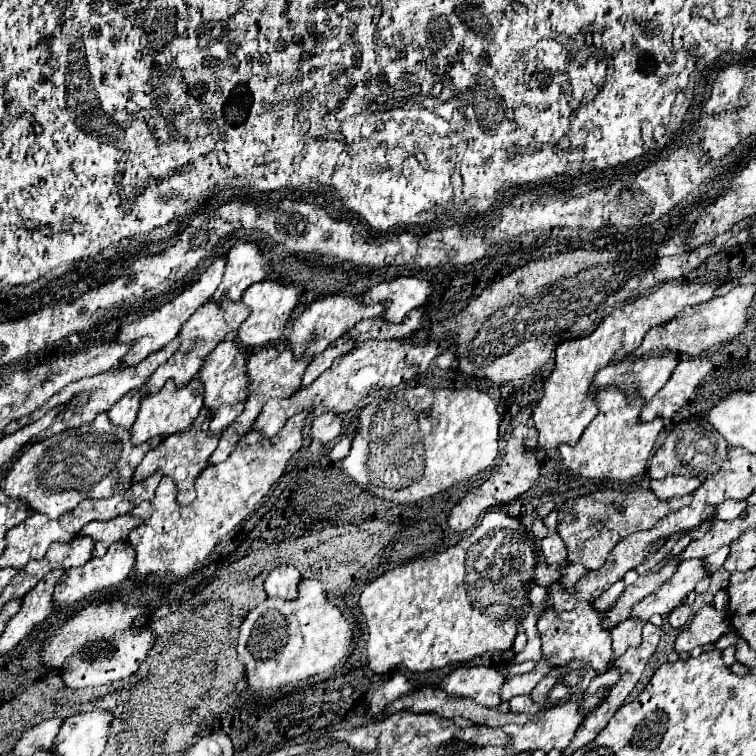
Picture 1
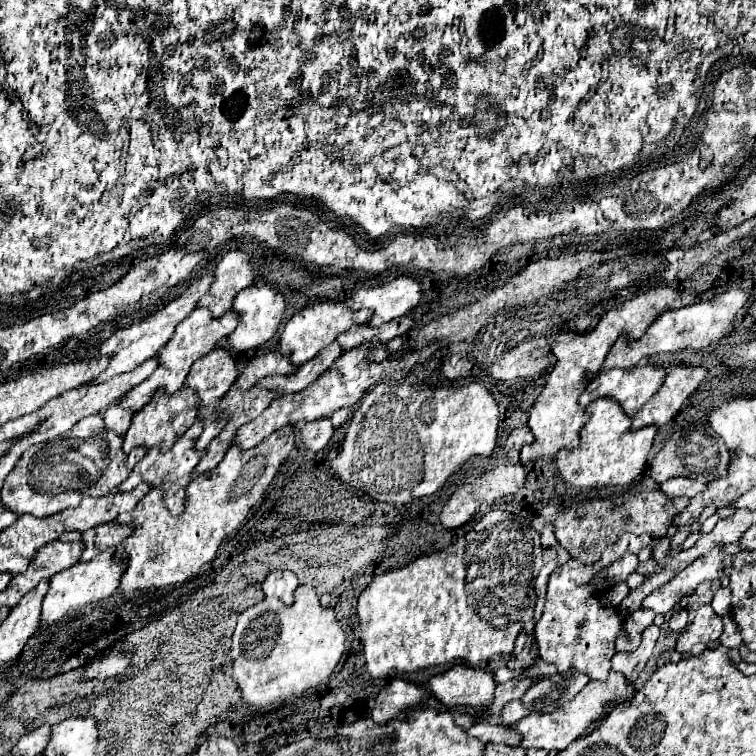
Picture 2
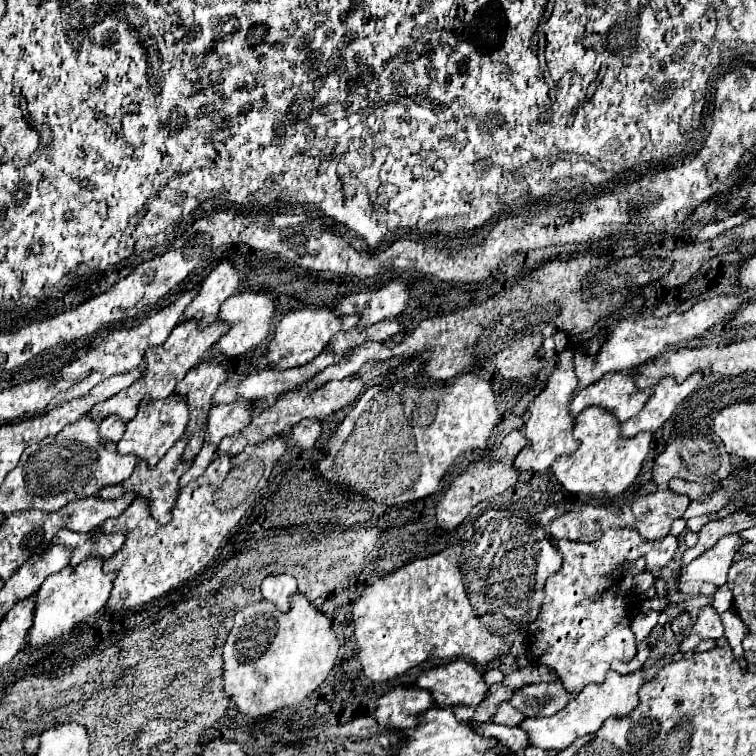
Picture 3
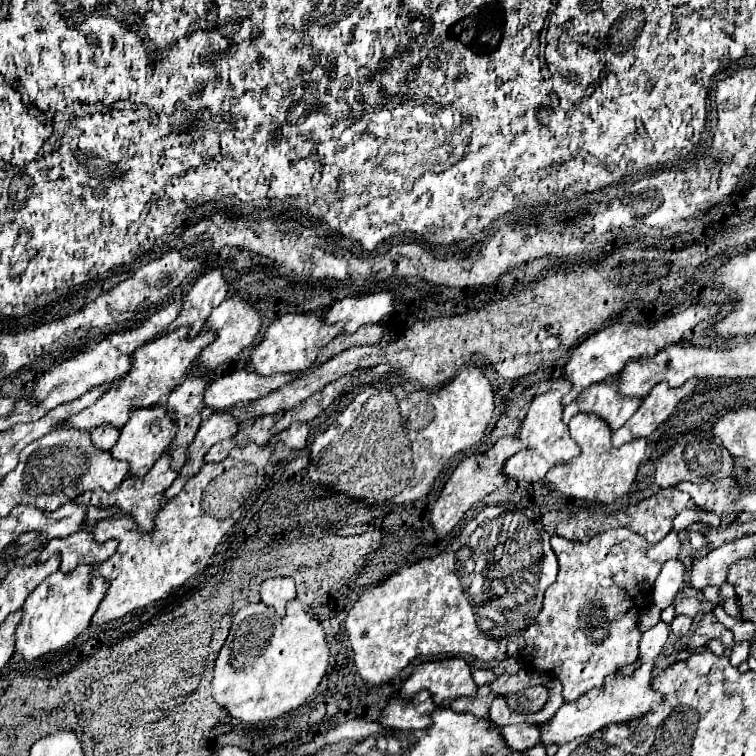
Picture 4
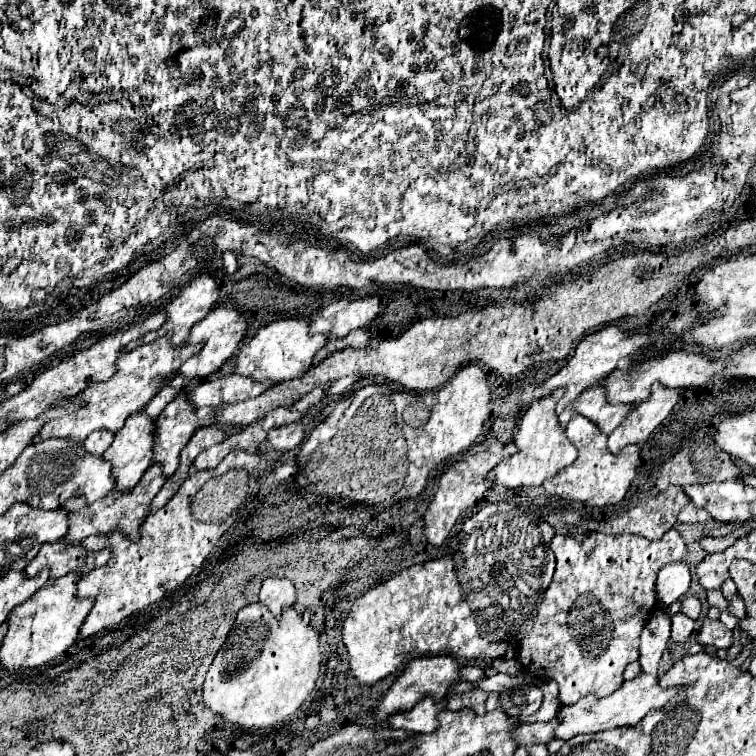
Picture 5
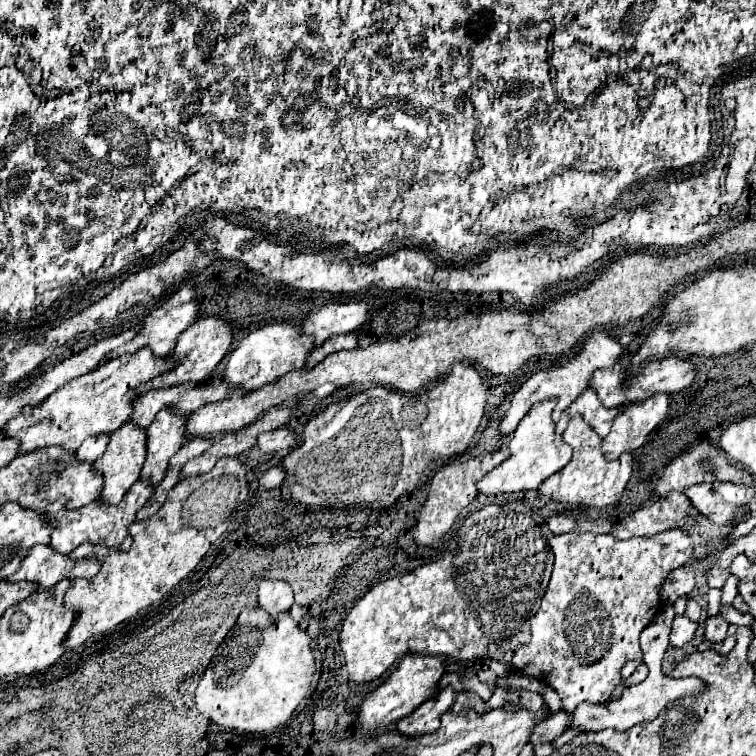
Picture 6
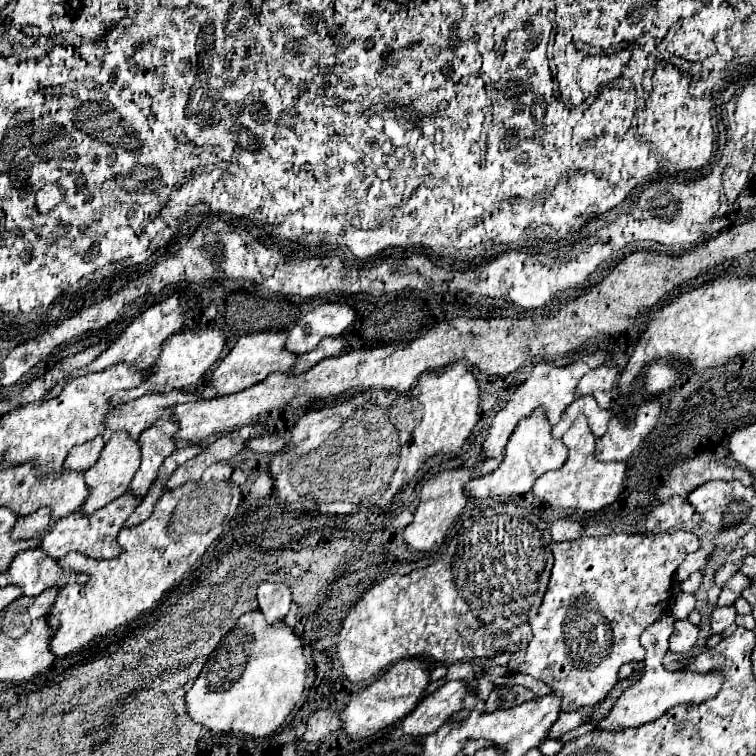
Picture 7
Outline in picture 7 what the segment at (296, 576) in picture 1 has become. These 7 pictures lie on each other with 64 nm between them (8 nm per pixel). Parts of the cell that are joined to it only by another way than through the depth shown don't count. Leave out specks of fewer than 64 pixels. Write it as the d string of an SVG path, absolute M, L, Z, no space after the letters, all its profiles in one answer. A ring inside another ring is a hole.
M262 582L258 586L258 602L260 602L260 610L264 612L266 620L274 622L288 614L290 604L292 604L292 594L286 584Z

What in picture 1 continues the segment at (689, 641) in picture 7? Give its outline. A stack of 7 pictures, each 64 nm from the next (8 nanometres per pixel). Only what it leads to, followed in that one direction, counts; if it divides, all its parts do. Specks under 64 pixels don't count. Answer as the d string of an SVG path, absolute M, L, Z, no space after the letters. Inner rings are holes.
M680 604L680 606L676 606L672 612L670 612L670 616L668 616L668 620L670 620L670 624L674 626L674 628L684 628L686 626L686 622L688 622L688 618L690 618L690 612L692 612L692 608L690 606L686 606L686 604Z

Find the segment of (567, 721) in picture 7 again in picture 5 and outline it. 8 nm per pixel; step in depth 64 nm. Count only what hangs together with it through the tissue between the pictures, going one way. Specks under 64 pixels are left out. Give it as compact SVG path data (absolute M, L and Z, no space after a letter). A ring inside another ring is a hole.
M556 718L550 722L538 722L538 724L520 724L512 738L518 746L532 746L540 742L552 740L552 732L556 730Z

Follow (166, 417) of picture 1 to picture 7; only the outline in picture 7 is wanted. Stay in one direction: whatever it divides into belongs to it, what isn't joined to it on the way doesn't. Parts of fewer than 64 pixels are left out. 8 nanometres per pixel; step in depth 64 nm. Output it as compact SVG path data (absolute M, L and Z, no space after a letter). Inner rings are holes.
M116 430L112 434L112 438L108 440L108 444L104 446L98 462L90 470L84 472L86 484L90 486L90 496L84 502L82 512L94 512L96 508L104 508L106 504L110 504L112 500L122 496L128 490L132 476L136 474L138 468L140 468L140 442L132 440L128 436L128 430Z

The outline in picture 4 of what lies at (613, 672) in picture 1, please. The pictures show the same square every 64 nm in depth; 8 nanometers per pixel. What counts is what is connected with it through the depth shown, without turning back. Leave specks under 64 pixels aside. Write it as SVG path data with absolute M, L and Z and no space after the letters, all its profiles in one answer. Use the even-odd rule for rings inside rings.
M662 620L654 628L644 632L642 638L640 638L640 668L636 668L630 676L626 676L626 674L608 676L602 688L592 688L584 696L580 696L576 702L562 704L560 710L550 720L538 724L540 744L544 744L544 746L550 746L550 744L562 746L566 742L572 742L574 738L598 732L606 724L628 722L630 718L640 718L646 710L650 710L652 704L660 702L662 696L658 692L652 692L650 680L652 680L652 666L654 666L655 660L667 641L669 633L668 624L664 624Z

